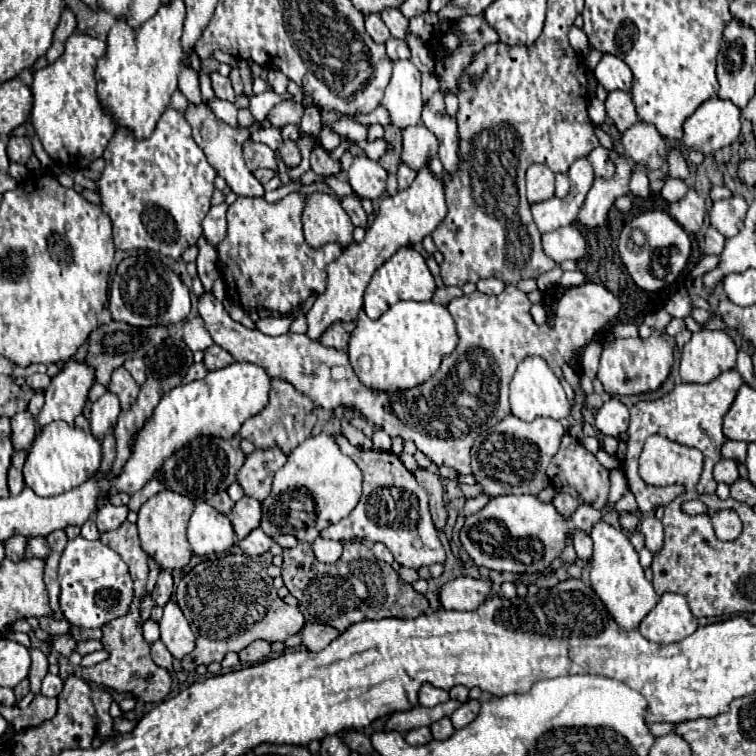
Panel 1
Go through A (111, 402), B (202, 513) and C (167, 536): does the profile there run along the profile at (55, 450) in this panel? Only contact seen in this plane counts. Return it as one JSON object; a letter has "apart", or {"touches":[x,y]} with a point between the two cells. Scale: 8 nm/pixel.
{"A":{"touches":[95,437]},"B":"apart","C":"apart"}

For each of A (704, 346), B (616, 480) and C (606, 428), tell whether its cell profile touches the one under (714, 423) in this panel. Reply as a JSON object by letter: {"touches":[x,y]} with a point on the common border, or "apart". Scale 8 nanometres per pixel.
{"A":{"touches":[710,380]},"B":{"touches":[626,480]},"C":{"touches":[628,421]}}

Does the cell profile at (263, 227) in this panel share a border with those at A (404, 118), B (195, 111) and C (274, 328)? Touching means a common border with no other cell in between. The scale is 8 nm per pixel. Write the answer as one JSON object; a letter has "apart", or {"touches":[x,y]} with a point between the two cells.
{"A":"apart","B":{"touches":[250,197]},"C":{"touches":[287,311]}}

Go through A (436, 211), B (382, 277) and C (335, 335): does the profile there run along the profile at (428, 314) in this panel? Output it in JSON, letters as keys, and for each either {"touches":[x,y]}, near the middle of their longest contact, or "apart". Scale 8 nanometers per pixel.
{"A":{"touches":[357,314]},"B":{"touches":[392,307]},"C":{"touches":[349,335]}}

